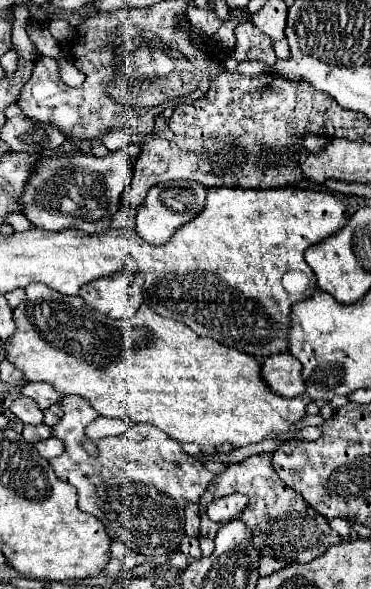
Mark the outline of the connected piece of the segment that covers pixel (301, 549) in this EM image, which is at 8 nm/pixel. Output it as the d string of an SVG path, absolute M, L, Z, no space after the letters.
M262 452L262 454L254 454L246 458L240 464L228 464L220 476L214 476L214 480L208 484L208 490L200 498L202 524L200 524L198 540L200 540L200 548L204 556L212 554L216 532L222 528L222 524L216 524L206 516L206 506L216 498L222 498L234 492L240 492L250 498L248 506L240 512L238 518L252 530L252 542L258 550L262 550L262 558L270 556L276 560L284 560L286 564L294 564L294 562L302 564L302 562L312 562L314 558L322 556L328 550L328 546L342 542L342 538L330 528L328 520L320 516L318 512L314 512L298 492L290 490L278 478L272 466L272 454Z

